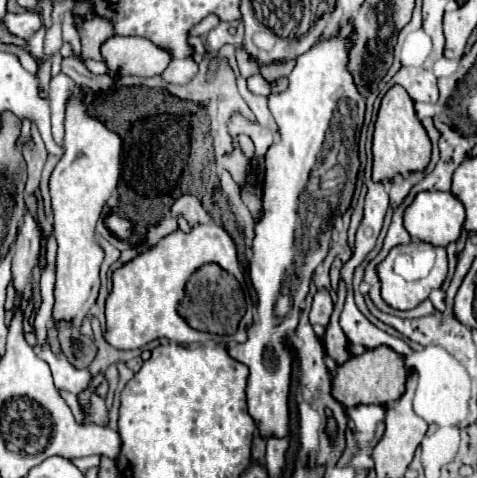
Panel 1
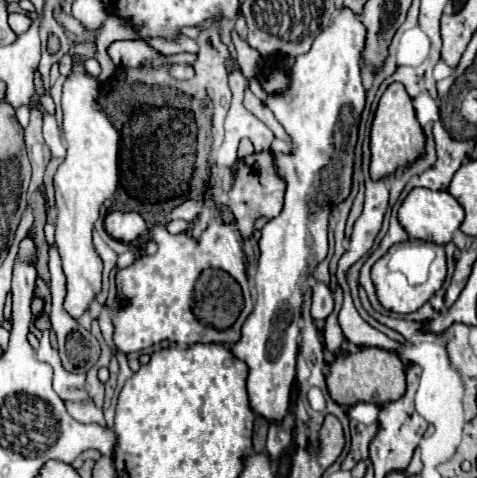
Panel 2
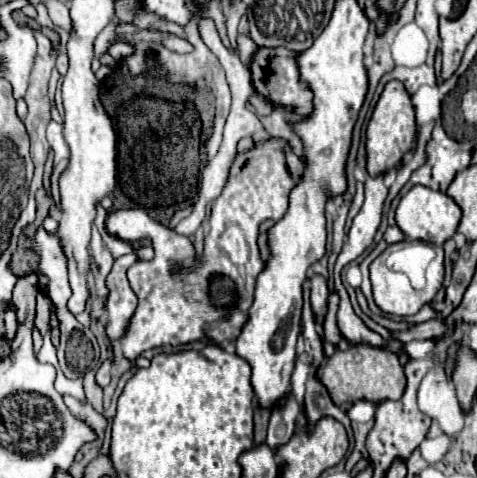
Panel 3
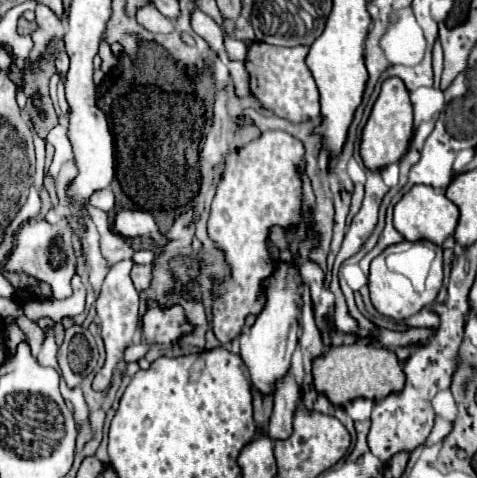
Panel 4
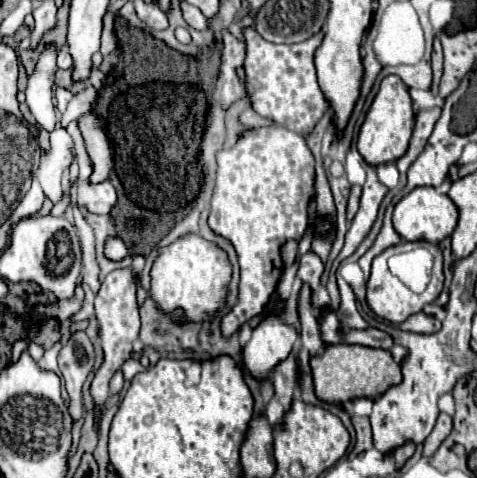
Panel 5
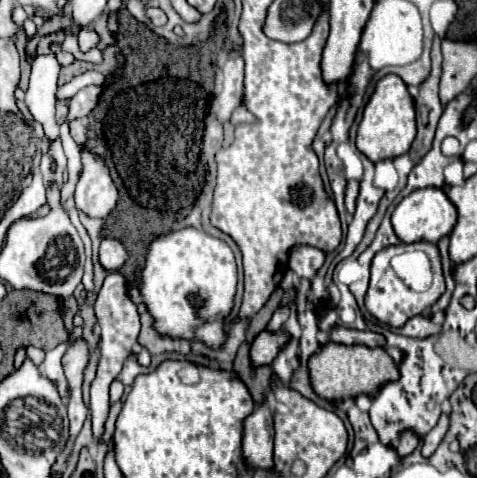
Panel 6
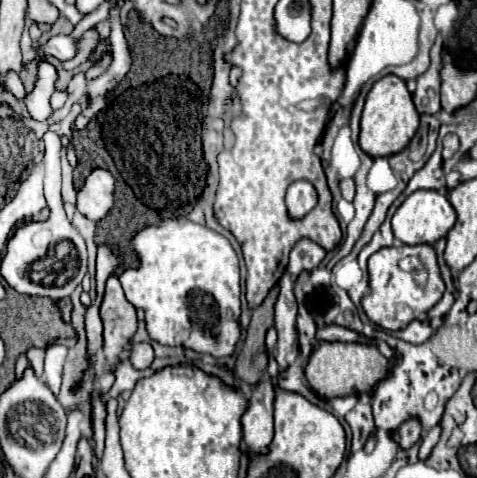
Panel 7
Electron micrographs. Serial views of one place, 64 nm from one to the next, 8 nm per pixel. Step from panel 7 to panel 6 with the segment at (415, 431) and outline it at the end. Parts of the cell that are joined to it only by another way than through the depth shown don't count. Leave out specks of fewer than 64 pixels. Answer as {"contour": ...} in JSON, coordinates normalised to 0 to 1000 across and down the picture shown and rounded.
{"contour":[[[843,904],[834,916],[834,929],[830,929],[830,941],[839,954],[855,954],[876,933],[876,925],[881,925],[881,916],[872,912],[872,904]]]}

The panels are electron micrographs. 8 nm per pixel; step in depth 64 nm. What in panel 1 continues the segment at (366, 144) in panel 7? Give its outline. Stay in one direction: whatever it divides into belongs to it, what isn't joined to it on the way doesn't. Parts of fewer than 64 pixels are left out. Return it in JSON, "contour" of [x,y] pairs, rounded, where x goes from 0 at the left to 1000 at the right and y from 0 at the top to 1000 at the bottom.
{"contour":[[[834,176],[822,180],[797,218],[792,247],[784,259],[784,293],[780,293],[780,322],[784,322],[784,351],[780,351],[780,377],[822,377],[830,364],[872,360],[889,356],[901,335],[901,289],[872,247],[864,205],[847,184]]]}

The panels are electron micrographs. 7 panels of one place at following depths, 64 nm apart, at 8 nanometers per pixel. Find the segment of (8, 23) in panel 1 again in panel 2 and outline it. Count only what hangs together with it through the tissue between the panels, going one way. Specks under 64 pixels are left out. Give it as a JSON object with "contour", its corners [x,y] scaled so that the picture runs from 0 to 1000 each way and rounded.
{"contour":[[[21,29],[21,33],[17,33],[17,46],[21,46],[21,59],[25,59],[34,71],[42,71],[42,67],[59,63],[59,54],[63,54],[67,42],[63,42],[55,29]]]}

